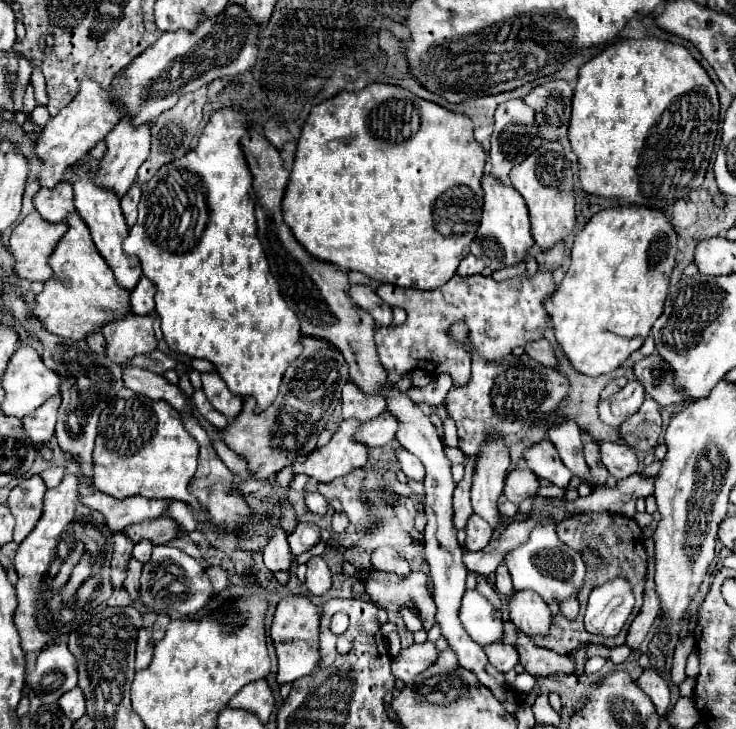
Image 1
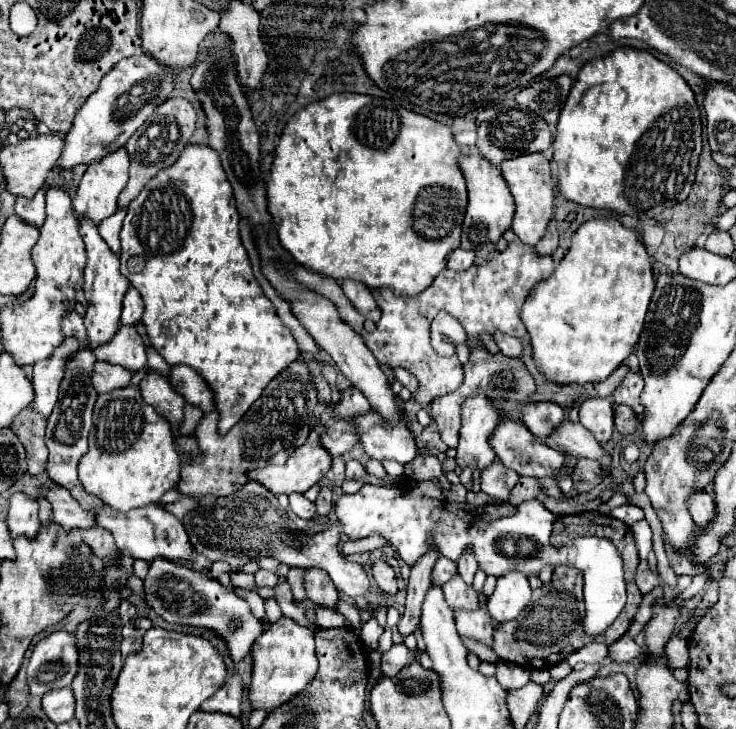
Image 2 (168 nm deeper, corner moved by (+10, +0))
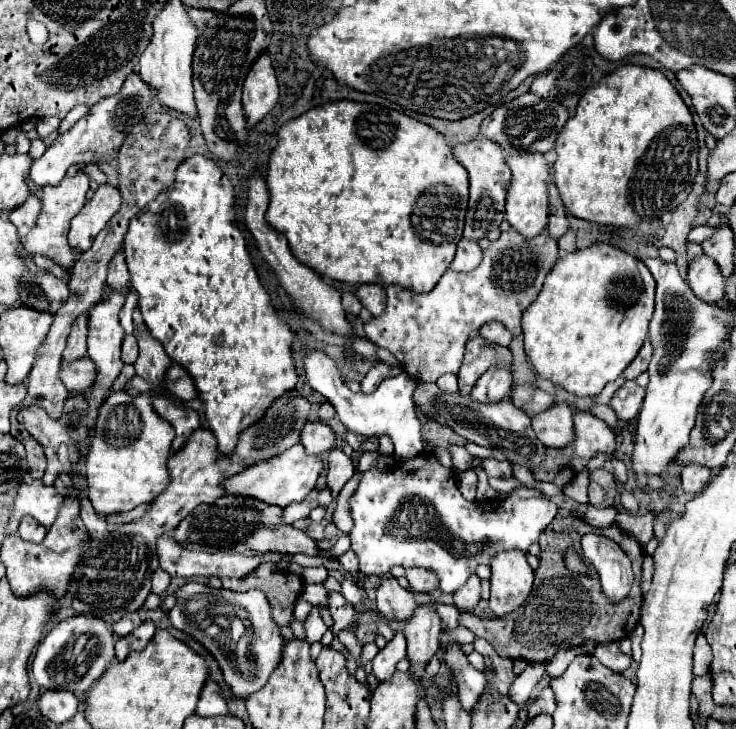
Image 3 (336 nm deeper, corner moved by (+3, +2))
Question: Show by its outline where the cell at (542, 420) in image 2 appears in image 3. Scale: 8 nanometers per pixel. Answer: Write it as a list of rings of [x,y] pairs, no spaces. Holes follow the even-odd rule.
[[[515,385],[509,393],[515,407],[523,409],[529,417],[535,413],[541,413],[543,409],[549,409],[553,405],[553,397],[535,385]]]

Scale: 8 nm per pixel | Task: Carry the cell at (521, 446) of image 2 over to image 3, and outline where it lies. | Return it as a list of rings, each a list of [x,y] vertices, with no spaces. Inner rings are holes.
[[[435,383],[417,385],[413,397],[415,397],[415,409],[425,419],[451,427],[465,441],[471,441],[475,445],[481,445],[481,447],[487,447],[493,451],[501,451],[505,455],[505,459],[509,459],[511,463],[517,463],[517,465],[537,467],[543,461],[545,447],[535,437],[535,433],[531,429],[531,419],[507,399],[485,405],[485,403],[471,399],[471,395],[461,395],[461,391],[455,391],[455,393],[441,391]]]

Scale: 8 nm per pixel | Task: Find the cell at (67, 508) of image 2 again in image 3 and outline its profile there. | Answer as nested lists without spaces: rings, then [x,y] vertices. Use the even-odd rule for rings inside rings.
[[[23,479],[13,503],[13,511],[9,523],[5,527],[5,535],[17,531],[23,517],[33,517],[37,523],[51,527],[55,521],[59,507],[63,505],[63,495],[55,491],[55,487],[45,487],[39,479]]]

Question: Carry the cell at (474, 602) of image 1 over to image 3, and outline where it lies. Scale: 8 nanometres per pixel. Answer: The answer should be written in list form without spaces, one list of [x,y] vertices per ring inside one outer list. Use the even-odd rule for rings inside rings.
[[[421,453],[419,457],[413,457],[413,459],[405,459],[401,463],[397,463],[395,467],[387,469],[387,471],[381,471],[381,469],[371,469],[371,471],[365,471],[361,481],[359,481],[359,487],[357,491],[351,495],[349,499],[349,507],[351,507],[351,515],[353,515],[353,529],[351,529],[351,547],[355,549],[357,557],[359,557],[359,569],[365,573],[365,575],[385,575],[393,565],[401,565],[401,567],[423,567],[423,569],[429,569],[433,571],[437,577],[439,577],[439,589],[441,591],[447,591],[447,593],[453,593],[455,589],[459,589],[461,585],[464,585],[467,579],[477,569],[477,565],[489,565],[491,557],[499,551],[499,549],[521,549],[521,551],[529,551],[529,547],[533,543],[537,543],[539,539],[539,533],[553,521],[553,517],[557,515],[557,505],[549,499],[519,499],[519,497],[507,497],[507,499],[499,499],[499,501],[467,501],[459,489],[457,489],[457,477],[455,477],[455,471],[453,469],[447,469],[443,467],[437,457],[433,453]]]

